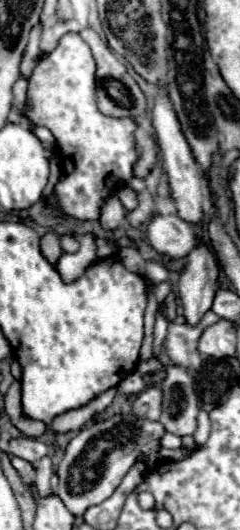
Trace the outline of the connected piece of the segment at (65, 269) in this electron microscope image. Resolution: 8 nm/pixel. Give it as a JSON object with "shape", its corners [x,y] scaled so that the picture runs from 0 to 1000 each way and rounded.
{"shape":[[[346,443],[338,455],[329,455],[338,458],[329,474],[254,481],[254,489],[238,496],[238,511],[246,511],[254,526],[263,526],[263,534],[321,530],[346,519],[346,511],[404,492],[388,451],[396,451],[396,443]]]}

